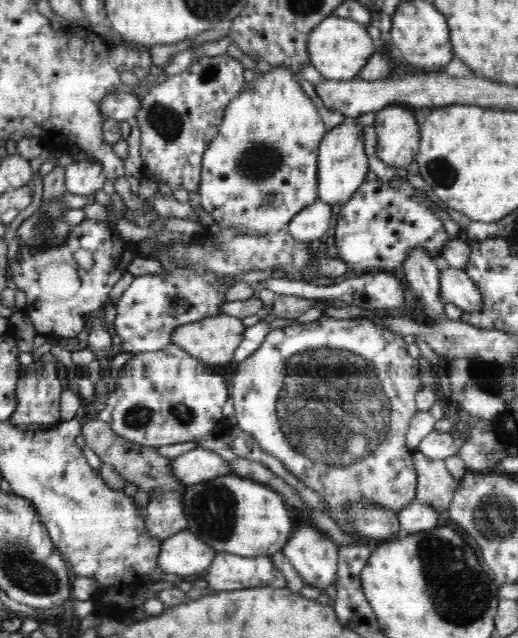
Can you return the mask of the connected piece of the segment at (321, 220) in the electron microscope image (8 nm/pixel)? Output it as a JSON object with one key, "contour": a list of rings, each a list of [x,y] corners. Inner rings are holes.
{"contour":[[[320,199],[313,201],[296,213],[288,223],[287,229],[290,235],[298,241],[312,242],[326,234],[330,228],[330,216],[332,216],[331,204],[326,204]]]}

